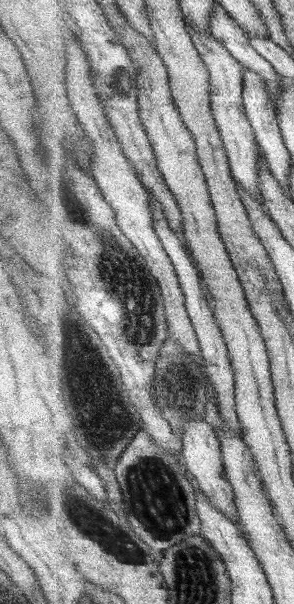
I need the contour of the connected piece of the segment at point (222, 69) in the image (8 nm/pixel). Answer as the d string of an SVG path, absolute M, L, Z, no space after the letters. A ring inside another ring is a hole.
M188 24L188 32L192 35L192 40L199 50L203 62L207 65L211 74L211 107L214 112L216 124L219 126L220 134L227 148L227 155L231 163L233 176L238 180L238 184L248 189L254 198L264 206L264 197L259 189L259 156L261 148L257 143L254 129L250 124L248 115L245 111L243 99L243 74L244 68L226 47L213 35L203 37L197 30Z

